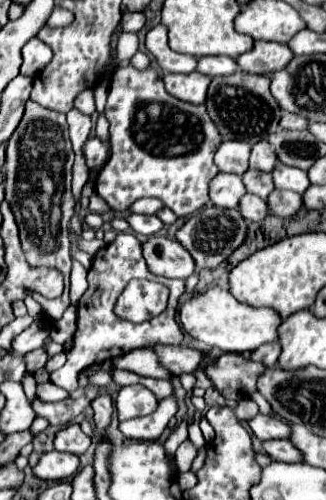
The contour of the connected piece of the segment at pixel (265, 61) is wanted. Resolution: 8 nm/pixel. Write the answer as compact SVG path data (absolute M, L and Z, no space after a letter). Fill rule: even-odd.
M256 40L252 50L240 54L236 64L240 70L250 74L270 74L276 68L284 68L288 60L292 60L292 50L280 42L264 42Z

